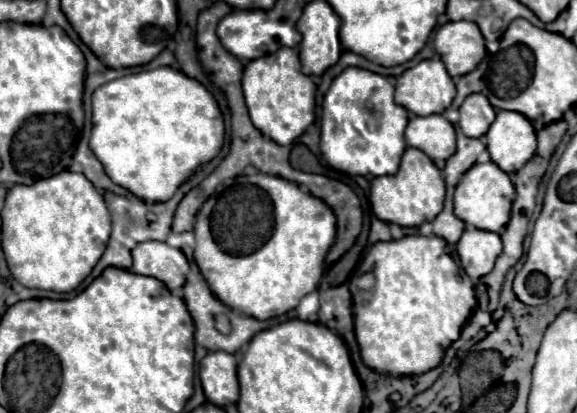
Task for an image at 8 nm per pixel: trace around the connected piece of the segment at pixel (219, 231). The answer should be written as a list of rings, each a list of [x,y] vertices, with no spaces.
[[[254,173],[254,175],[240,175],[240,177],[234,177],[234,179],[228,179],[224,181],[216,193],[212,197],[208,197],[208,201],[204,201],[204,205],[200,207],[200,213],[196,215],[196,223],[194,223],[194,235],[196,235],[196,249],[194,249],[194,259],[204,275],[204,279],[208,281],[212,293],[224,303],[228,305],[230,309],[240,309],[244,311],[246,315],[252,315],[256,319],[270,319],[270,317],[278,317],[282,313],[288,313],[290,309],[294,309],[300,299],[308,293],[312,293],[320,279],[322,279],[322,273],[324,273],[324,259],[326,259],[326,253],[330,251],[330,247],[334,245],[336,241],[336,217],[334,217],[334,211],[330,205],[326,205],[320,197],[314,197],[312,193],[304,193],[300,191],[300,187],[292,181],[286,181],[282,177],[276,177],[276,175],[266,175],[266,173]]]

